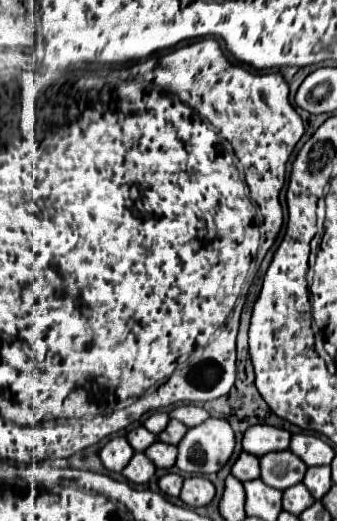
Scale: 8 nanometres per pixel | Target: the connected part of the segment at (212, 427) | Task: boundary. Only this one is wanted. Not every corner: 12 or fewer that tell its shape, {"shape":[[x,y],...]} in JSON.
{"shape":[[227,419],[191,427],[177,445],[181,471],[211,475],[233,455]]}

